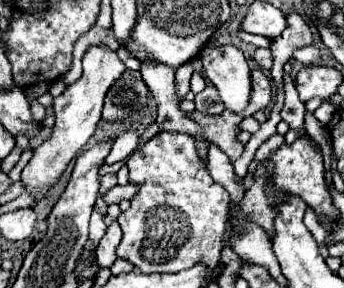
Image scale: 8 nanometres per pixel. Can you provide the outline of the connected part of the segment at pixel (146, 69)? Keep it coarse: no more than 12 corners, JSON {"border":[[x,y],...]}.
{"border":[[139,60],[141,76],[157,102],[155,124],[203,140],[175,86],[175,68]]}

